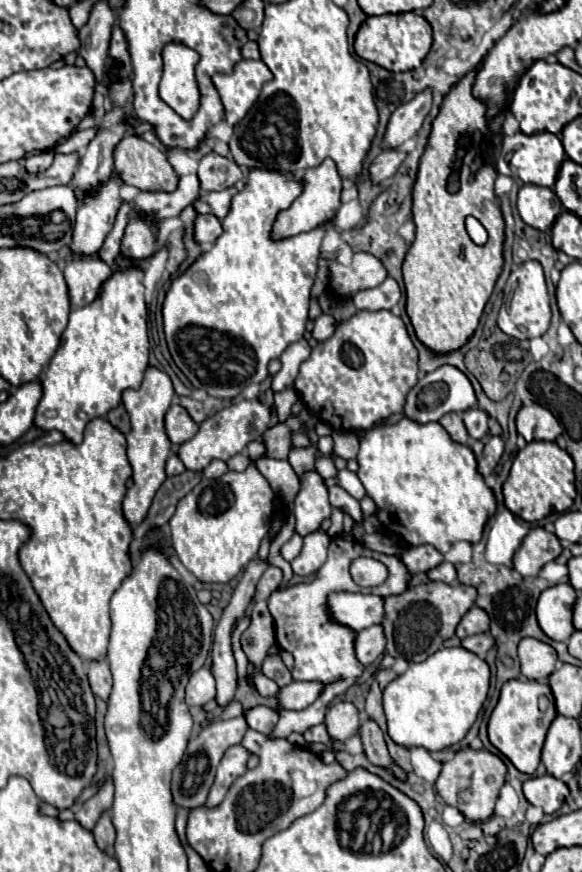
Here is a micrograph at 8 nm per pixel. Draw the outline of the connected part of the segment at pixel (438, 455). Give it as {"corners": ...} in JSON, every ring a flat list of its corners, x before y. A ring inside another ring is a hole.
{"corners":[[402,417,398,423,368,429,360,443,358,453,358,479,366,493,376,503,376,515,386,525,386,531,402,537,408,545,434,545,440,553,446,553,456,541,478,543,486,521,496,511,496,497,478,473,476,457,468,445,460,445,448,439,448,433,440,423,416,423]]}

